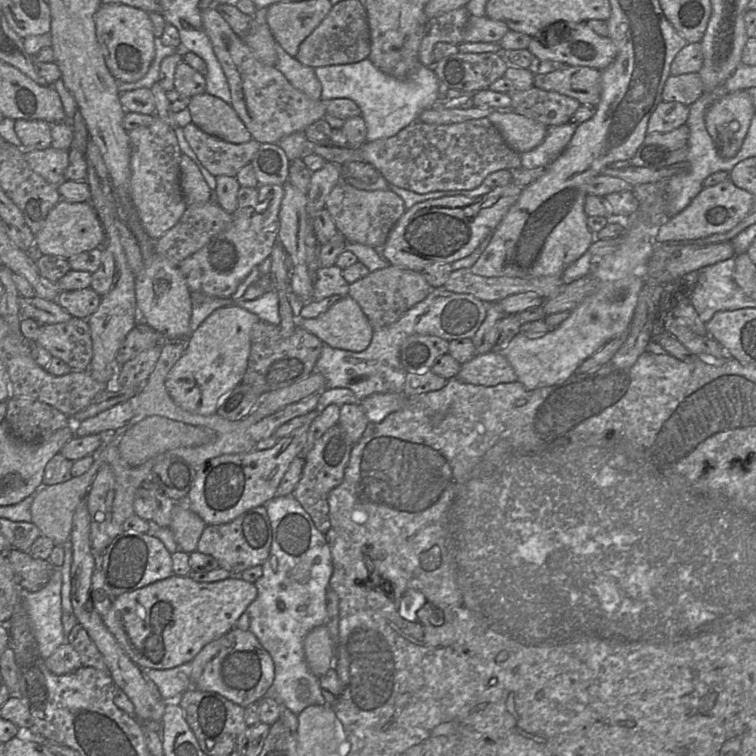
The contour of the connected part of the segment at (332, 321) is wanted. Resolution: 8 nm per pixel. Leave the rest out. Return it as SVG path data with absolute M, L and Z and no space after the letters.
M349 296L316 318L293 316L293 322L297 328L317 336L332 348L354 352L365 350L374 332L359 304Z

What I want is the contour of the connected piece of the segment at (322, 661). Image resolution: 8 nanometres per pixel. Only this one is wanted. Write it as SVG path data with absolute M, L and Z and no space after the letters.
M325 624L314 628L306 635L304 651L310 671L318 678L334 668L334 642Z

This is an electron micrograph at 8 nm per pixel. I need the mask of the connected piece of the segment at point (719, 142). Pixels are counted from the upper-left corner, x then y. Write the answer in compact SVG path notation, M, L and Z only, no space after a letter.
M746 90L729 93L707 109L706 129L722 158L729 159L738 153L754 113L751 96Z

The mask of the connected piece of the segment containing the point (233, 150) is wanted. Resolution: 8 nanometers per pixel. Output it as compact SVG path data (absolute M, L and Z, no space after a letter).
M193 123L184 126L183 132L199 161L214 176L236 177L261 145L255 139L241 144L230 143L205 133Z

